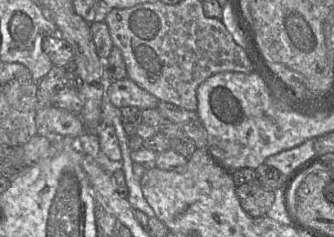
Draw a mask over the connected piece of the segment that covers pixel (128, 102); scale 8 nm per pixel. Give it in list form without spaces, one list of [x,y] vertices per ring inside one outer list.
[[[130,78],[113,81],[107,90],[111,103],[117,108],[134,106],[140,110],[156,109],[160,100],[138,86]]]

